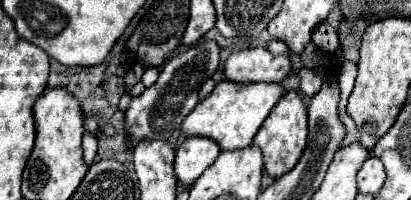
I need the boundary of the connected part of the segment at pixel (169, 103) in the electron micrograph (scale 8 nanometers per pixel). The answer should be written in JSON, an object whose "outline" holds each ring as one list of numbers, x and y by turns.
{"outline":[[215,42,197,44,175,58,171,58,161,74,159,80,145,88,145,92,131,100,127,110,123,112,123,130,125,130,125,150,133,150,141,140,169,140,175,130,181,128,181,122,187,114,193,112,195,104,199,102,197,94,205,80,209,80,219,70,219,46]]}

